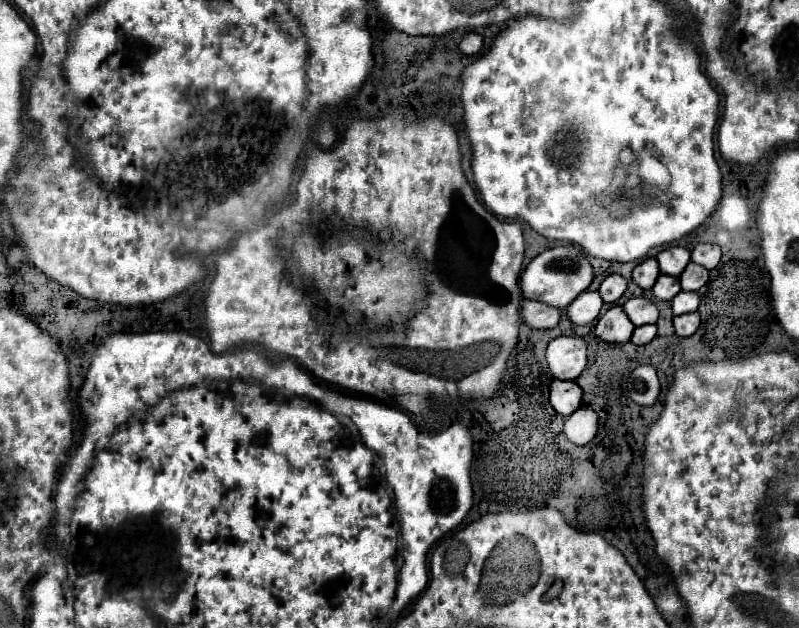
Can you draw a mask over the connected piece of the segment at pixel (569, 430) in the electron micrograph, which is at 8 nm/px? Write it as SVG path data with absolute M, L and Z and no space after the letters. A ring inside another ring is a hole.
M580 407L578 411L574 411L564 425L564 435L574 445L590 443L596 431L598 431L598 415L588 407Z

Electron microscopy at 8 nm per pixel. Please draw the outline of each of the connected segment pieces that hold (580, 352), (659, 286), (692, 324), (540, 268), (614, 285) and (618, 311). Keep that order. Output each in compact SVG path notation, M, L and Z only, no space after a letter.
M556 337L546 349L546 361L554 379L576 381L586 367L586 341L582 337Z
M660 275L656 285L652 287L652 293L656 295L658 301L672 301L674 295L680 293L680 281L678 277L670 277L670 275Z
M686 313L674 317L674 329L680 337L690 337L700 325L700 313Z
M562 245L562 247L554 247L554 249L540 253L538 257L534 257L528 263L528 267L520 275L520 289L522 289L522 295L528 299L542 301L546 305L564 309L582 291L588 289L592 279L594 279L594 275L592 275L592 265L590 265L588 257L578 247Z
M608 275L604 281L602 281L602 285L600 285L600 295L602 295L602 299L606 301L606 303L614 303L614 301L618 301L620 297L622 297L622 293L626 291L626 279L622 277L622 275Z
M614 305L612 309L608 309L594 329L596 337L600 337L606 343L628 343L632 337L632 331L634 331L634 325L620 305Z

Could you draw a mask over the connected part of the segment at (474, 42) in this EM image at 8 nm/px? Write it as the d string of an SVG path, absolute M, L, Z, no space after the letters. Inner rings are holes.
M466 33L458 47L466 55L476 55L482 49L482 37L478 33Z

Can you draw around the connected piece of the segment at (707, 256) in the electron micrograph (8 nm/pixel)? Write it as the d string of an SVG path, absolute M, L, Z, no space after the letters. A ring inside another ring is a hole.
M704 243L704 245L696 245L692 251L692 261L706 267L706 269L714 269L720 263L722 251L718 245L712 243Z

